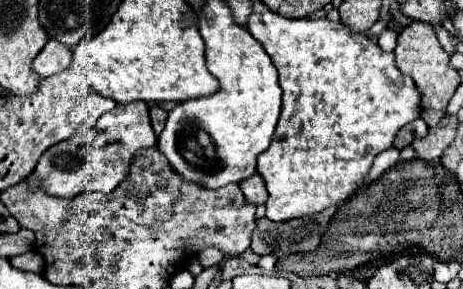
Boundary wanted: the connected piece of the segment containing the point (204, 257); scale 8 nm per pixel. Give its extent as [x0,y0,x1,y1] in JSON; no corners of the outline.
[197,248,223,268]

